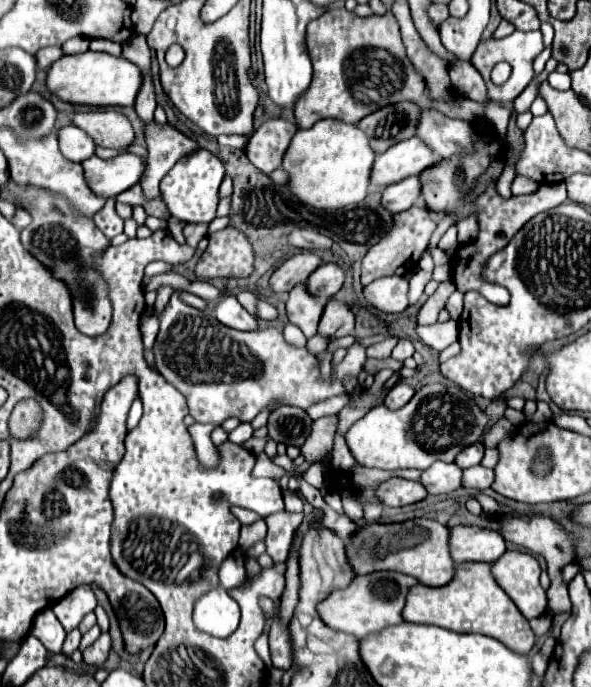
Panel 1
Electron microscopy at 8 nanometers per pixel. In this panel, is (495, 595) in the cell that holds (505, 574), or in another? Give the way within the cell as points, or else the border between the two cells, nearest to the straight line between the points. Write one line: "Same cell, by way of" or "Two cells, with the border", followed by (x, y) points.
Two cells, with the border (491, 565), (491, 574), (497, 581), (497, 584), (511, 597), (515, 606), (521, 611), (521, 614), (530, 621)

